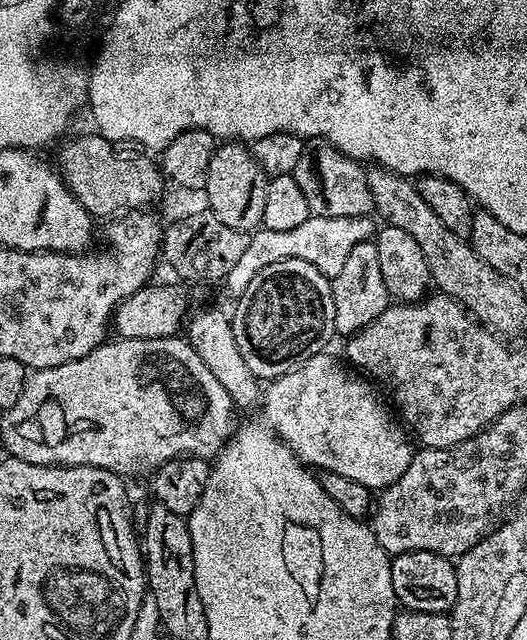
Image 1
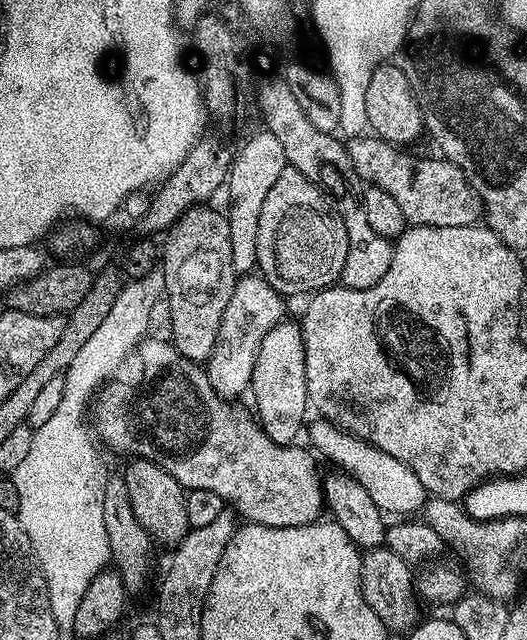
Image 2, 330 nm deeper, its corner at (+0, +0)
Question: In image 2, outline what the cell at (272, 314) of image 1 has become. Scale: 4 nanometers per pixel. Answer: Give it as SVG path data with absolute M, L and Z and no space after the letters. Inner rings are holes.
M281 322L260 341L252 375L251 395L254 394L258 423L265 434L280 445L293 445L303 431L304 416L310 404L305 378L305 346L301 327Z

